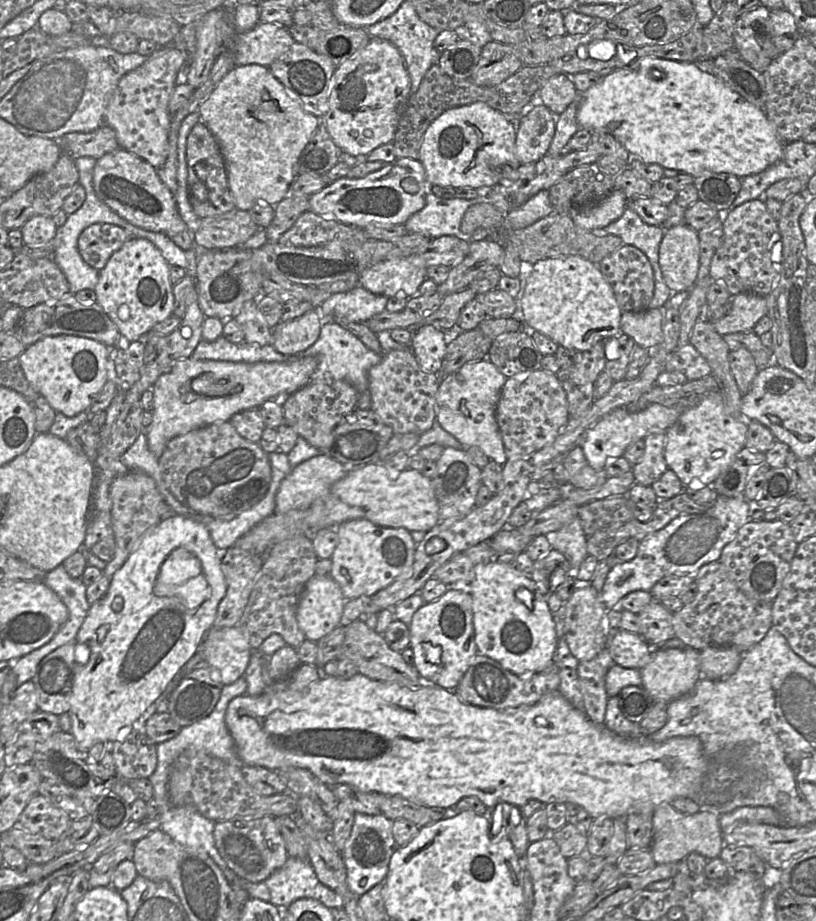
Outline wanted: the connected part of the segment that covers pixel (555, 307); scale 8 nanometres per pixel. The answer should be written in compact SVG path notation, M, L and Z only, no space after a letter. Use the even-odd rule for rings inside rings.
M579 256L554 257L536 262L522 295L519 290L519 308L529 330L538 331L559 346L575 351L588 351L599 341L621 333L623 312L612 288L597 265Z

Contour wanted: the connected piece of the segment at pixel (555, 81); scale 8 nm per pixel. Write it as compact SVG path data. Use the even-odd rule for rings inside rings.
M556 74L541 86L538 100L555 116L559 116L578 97L578 94L570 76Z

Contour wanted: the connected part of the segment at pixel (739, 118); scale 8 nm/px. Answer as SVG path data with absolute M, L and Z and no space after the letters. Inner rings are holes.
M650 56L643 57L627 67L604 75L597 84L580 94L580 104L577 113L577 122L580 128L589 131L602 130L607 132L614 136L632 157L640 158L647 163L659 164L664 169L680 170L694 178L700 176L703 172L728 173L743 178L766 170L783 157L785 143L780 139L775 125L768 119L765 112L740 96L717 76L700 69L693 62L682 62ZM656 69L663 73L661 78L654 78L651 75L651 72Z

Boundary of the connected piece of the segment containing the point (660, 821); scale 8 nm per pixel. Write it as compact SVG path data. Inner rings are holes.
M671 803L660 804L653 816L653 841L650 847L656 864L679 863L692 852L699 853L708 860L719 858L725 846L719 824L720 815L711 811L684 814L677 811Z

